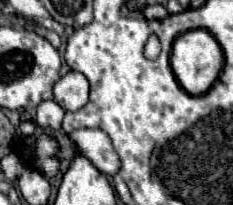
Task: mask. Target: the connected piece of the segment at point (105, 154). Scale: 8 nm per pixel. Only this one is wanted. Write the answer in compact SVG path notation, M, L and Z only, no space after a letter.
M78 128L70 132L70 142L78 146L80 154L88 158L100 172L116 174L120 168L118 154L112 148L108 134L100 128Z

